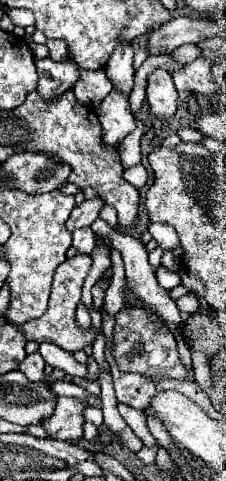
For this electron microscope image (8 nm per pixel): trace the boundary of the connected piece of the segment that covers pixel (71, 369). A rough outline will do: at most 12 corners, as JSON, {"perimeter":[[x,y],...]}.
{"perimeter":[[42,342],[40,354],[52,368],[84,378],[86,366],[70,352]]}

